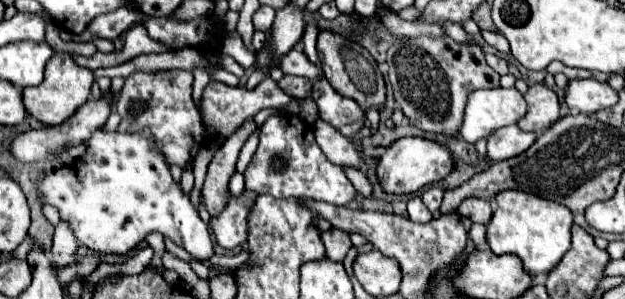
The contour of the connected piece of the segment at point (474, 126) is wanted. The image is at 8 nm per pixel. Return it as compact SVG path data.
M516 88L476 90L468 98L460 138L476 144L502 126L518 124L522 116L526 116L526 100Z

